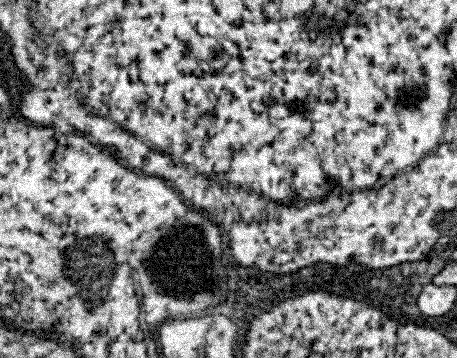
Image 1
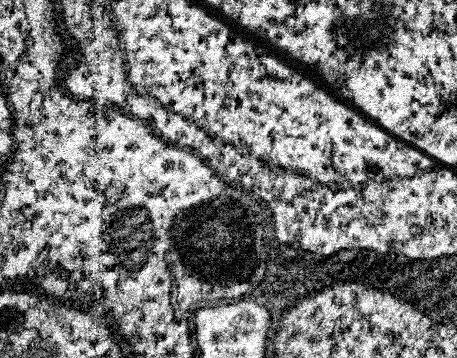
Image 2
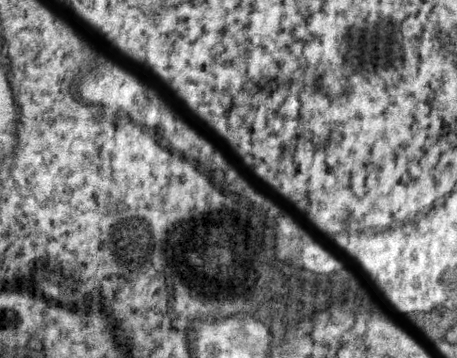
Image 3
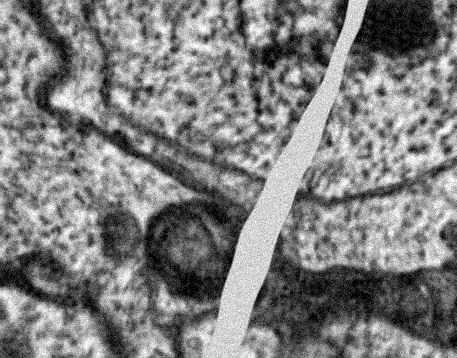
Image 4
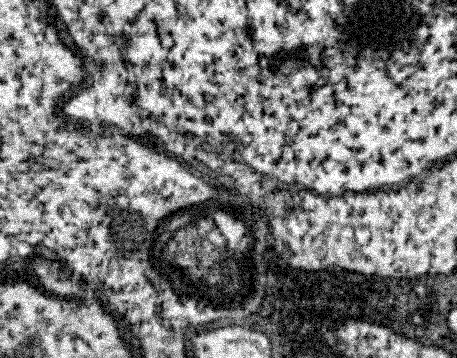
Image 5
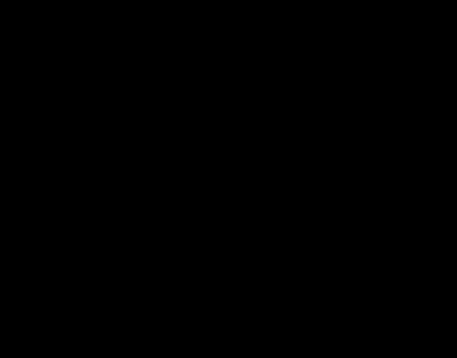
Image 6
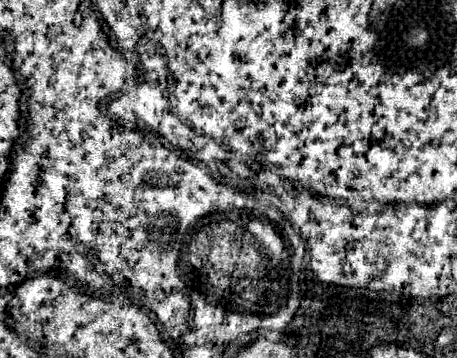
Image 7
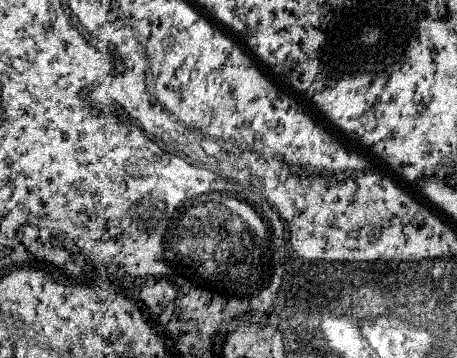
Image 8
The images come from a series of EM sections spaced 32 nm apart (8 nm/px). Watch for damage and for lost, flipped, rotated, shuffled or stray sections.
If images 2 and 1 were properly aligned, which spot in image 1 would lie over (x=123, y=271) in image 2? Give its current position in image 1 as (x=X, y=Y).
(x=88, y=298)

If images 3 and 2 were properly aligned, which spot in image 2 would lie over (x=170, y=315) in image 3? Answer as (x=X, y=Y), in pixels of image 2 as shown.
(x=172, y=306)

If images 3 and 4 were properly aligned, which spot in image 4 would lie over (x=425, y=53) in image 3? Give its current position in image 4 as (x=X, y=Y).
(x=455, y=30)

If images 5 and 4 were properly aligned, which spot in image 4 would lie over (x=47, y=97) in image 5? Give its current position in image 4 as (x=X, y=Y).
(x=32, y=89)

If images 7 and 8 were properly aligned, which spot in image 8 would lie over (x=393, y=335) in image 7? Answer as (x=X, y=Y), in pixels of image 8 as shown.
(x=381, y=302)

